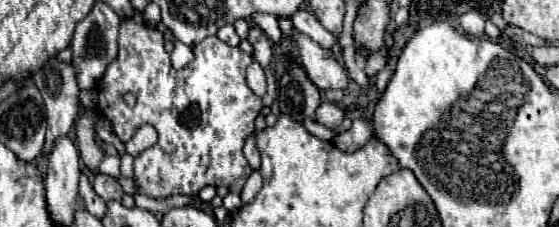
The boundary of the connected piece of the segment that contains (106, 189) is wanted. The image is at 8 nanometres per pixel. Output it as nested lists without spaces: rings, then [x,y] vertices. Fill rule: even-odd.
[[[96,174],[96,180],[94,180],[92,186],[94,186],[96,194],[104,202],[108,202],[108,200],[120,200],[122,194],[124,194],[122,186],[112,176],[106,176],[106,174]]]

